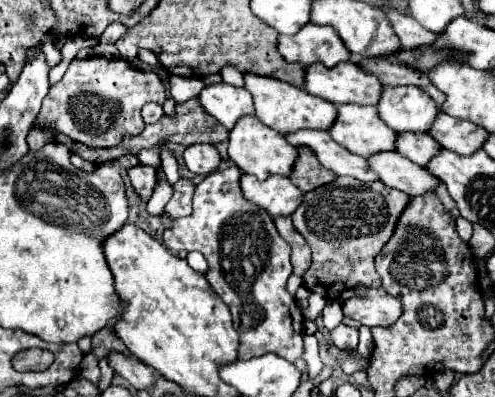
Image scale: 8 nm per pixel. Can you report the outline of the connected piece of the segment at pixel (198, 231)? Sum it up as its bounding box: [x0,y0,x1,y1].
[162,166,304,362]

